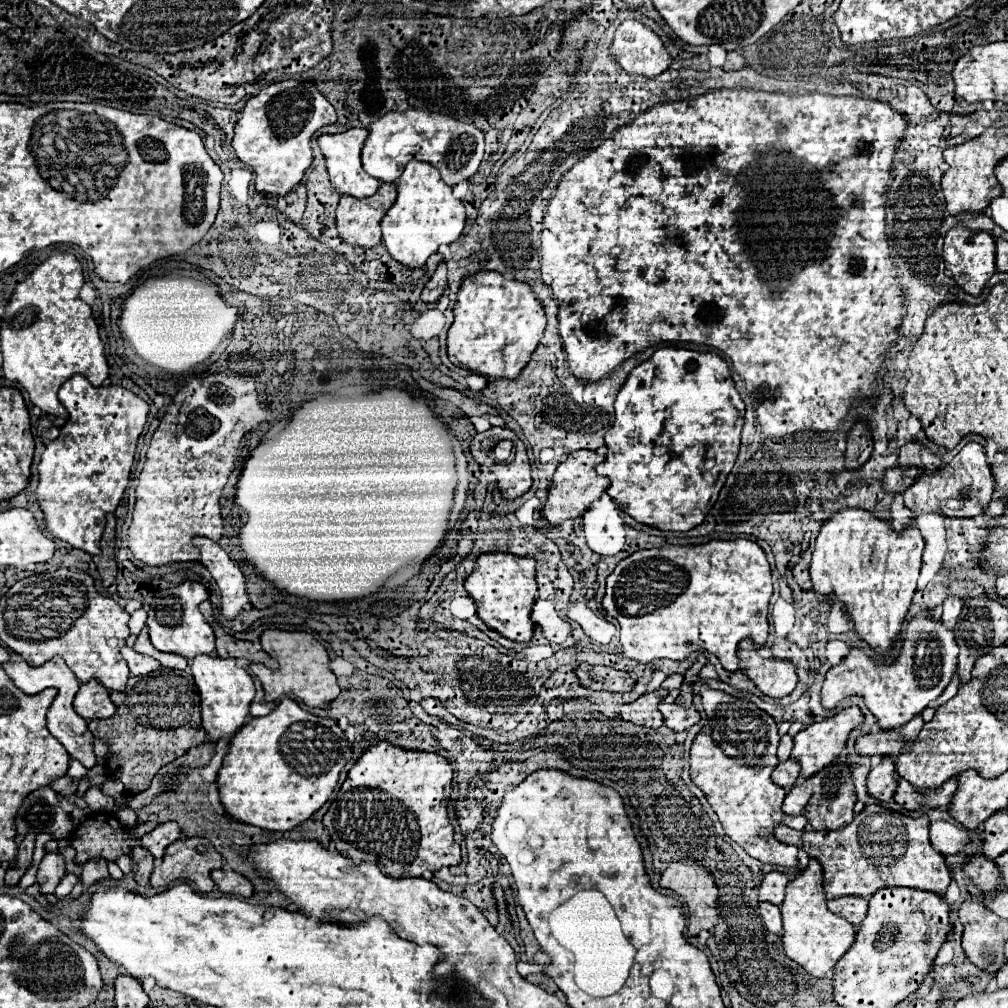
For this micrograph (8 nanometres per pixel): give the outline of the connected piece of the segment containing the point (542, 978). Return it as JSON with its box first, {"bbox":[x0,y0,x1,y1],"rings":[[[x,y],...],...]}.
{"bbox":[526,972,558,994],"rings":[[[542,972],[530,974],[530,976],[526,976],[526,980],[532,982],[532,984],[536,984],[536,986],[540,986],[540,988],[544,988],[544,990],[550,992],[550,994],[556,994],[556,992],[558,992],[558,986],[556,986],[546,974],[542,974]]]}

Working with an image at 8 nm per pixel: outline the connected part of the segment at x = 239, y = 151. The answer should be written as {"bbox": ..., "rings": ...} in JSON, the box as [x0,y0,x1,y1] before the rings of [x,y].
{"bbox":[232,80,336,196],"rings":[[[284,80],[266,86],[258,96],[250,98],[236,122],[232,146],[236,156],[254,170],[256,190],[260,194],[284,196],[300,184],[306,168],[312,164],[314,154],[310,148],[312,134],[336,122],[334,106],[318,92],[312,82]]]}

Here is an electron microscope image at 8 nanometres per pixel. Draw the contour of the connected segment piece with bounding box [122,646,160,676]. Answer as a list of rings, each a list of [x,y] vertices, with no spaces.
[[[128,646],[122,648],[122,658],[128,662],[130,672],[132,672],[134,676],[146,676],[146,674],[150,674],[150,672],[154,672],[154,670],[160,668],[160,664],[158,664],[154,658],[142,656],[142,654],[134,652],[134,650],[128,648]]]

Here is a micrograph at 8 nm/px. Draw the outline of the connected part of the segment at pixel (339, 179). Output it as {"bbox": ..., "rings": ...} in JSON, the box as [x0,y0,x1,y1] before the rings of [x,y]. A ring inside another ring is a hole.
{"bbox":[318,128,382,198],"rings":[[[352,128],[348,132],[342,134],[322,134],[318,138],[318,144],[322,148],[322,154],[326,158],[326,166],[328,166],[328,174],[330,174],[330,182],[332,186],[340,192],[340,194],[348,194],[348,196],[356,196],[356,198],[368,198],[372,194],[376,194],[378,186],[382,184],[380,180],[376,180],[374,176],[366,174],[360,162],[360,150],[364,146],[368,138],[368,130],[366,128]]]}

